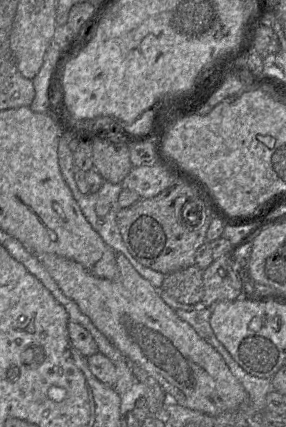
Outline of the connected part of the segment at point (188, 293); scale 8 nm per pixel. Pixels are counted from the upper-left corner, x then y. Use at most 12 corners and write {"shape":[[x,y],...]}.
{"shape":[[194,264],[167,274],[159,290],[180,303],[204,295],[203,270]]}

